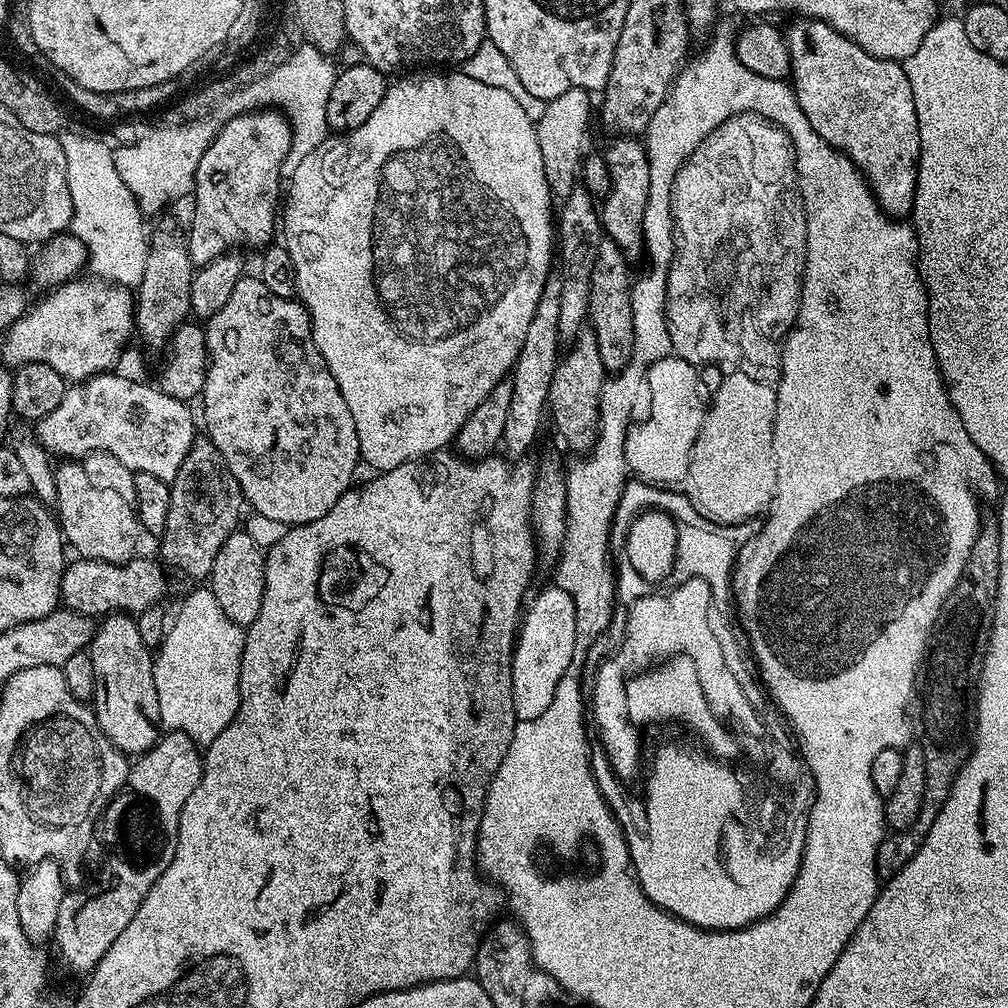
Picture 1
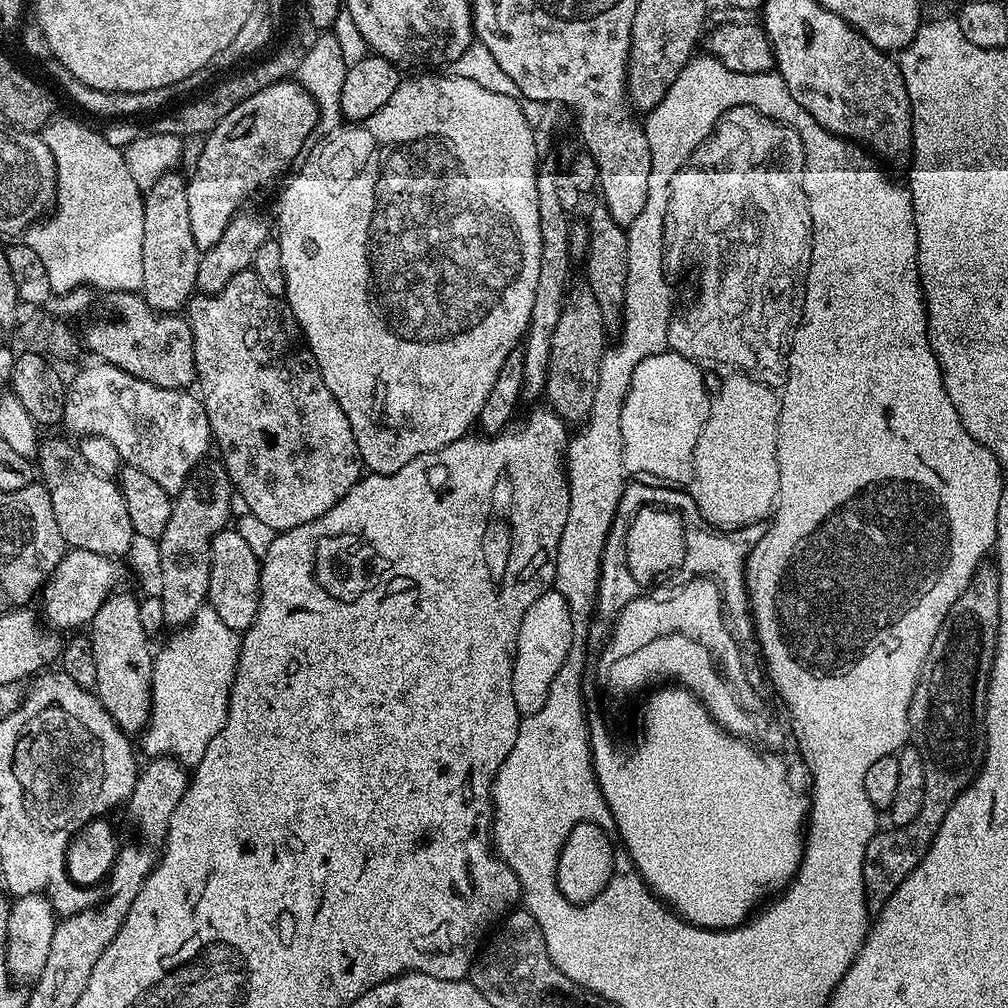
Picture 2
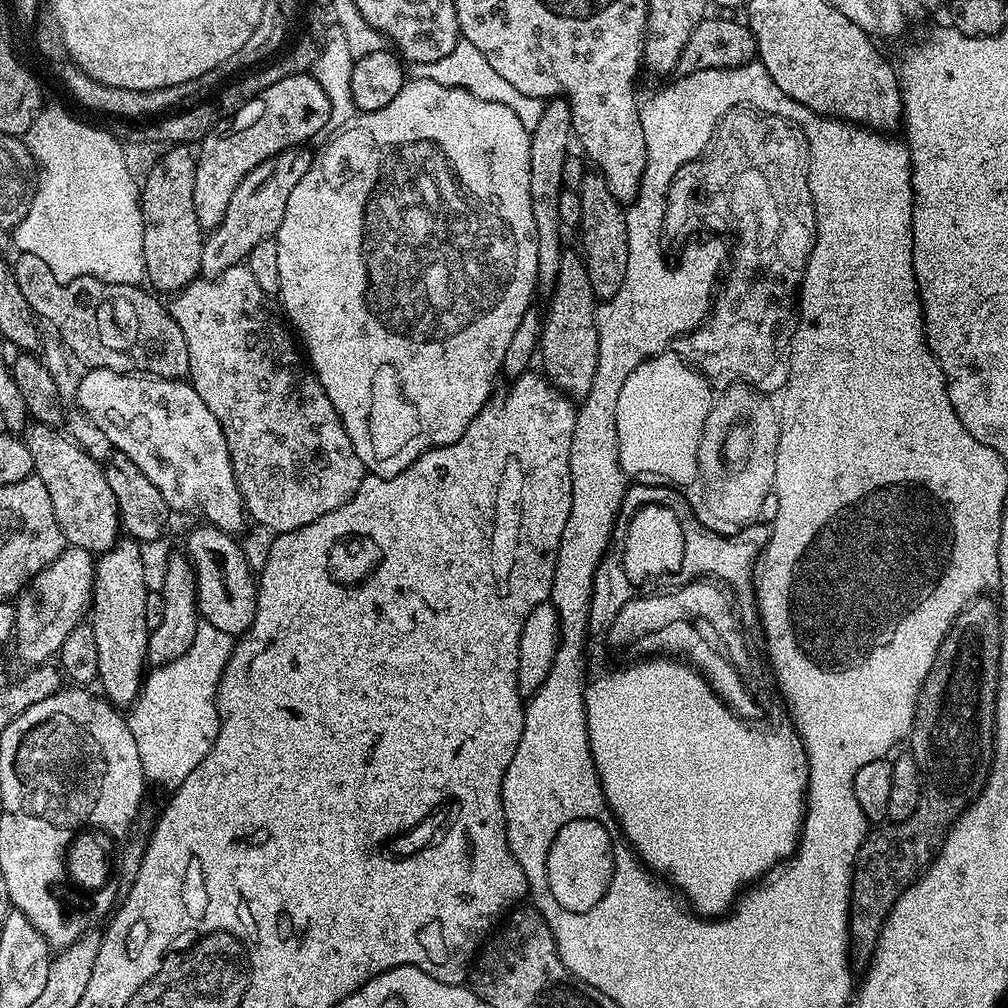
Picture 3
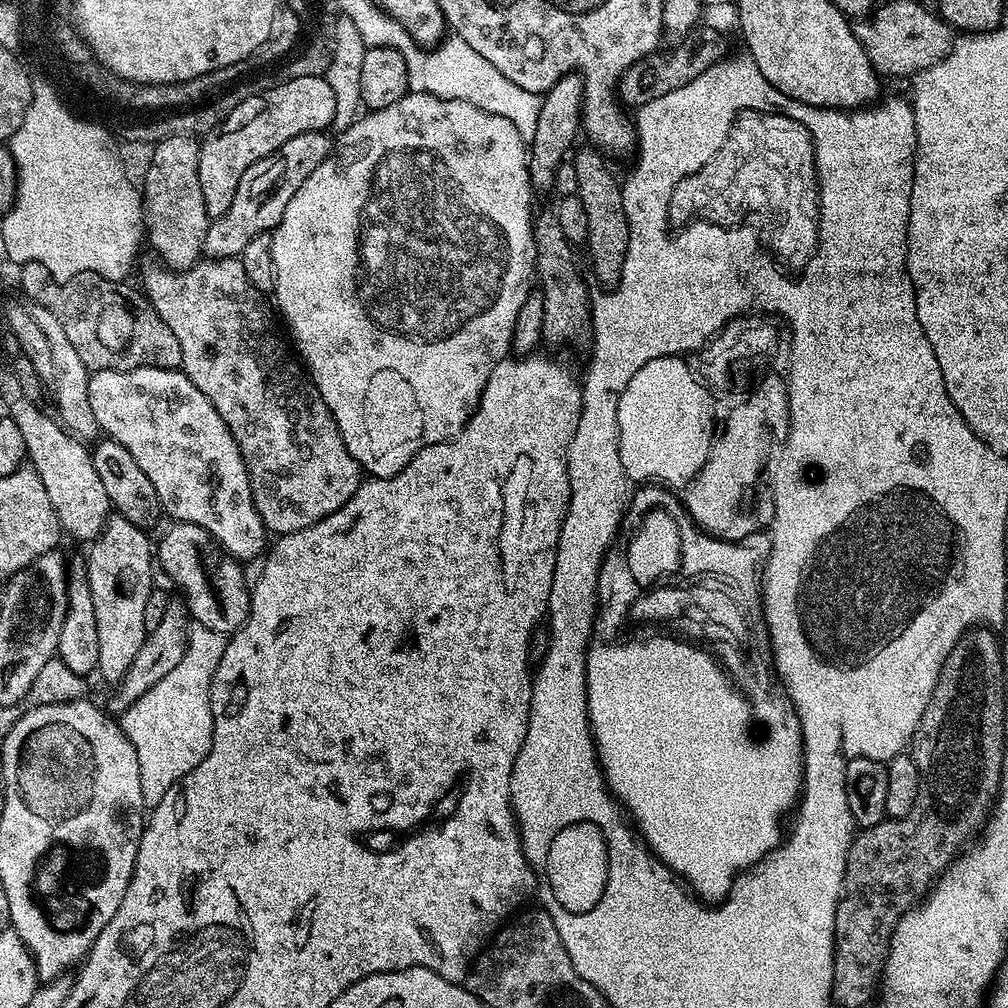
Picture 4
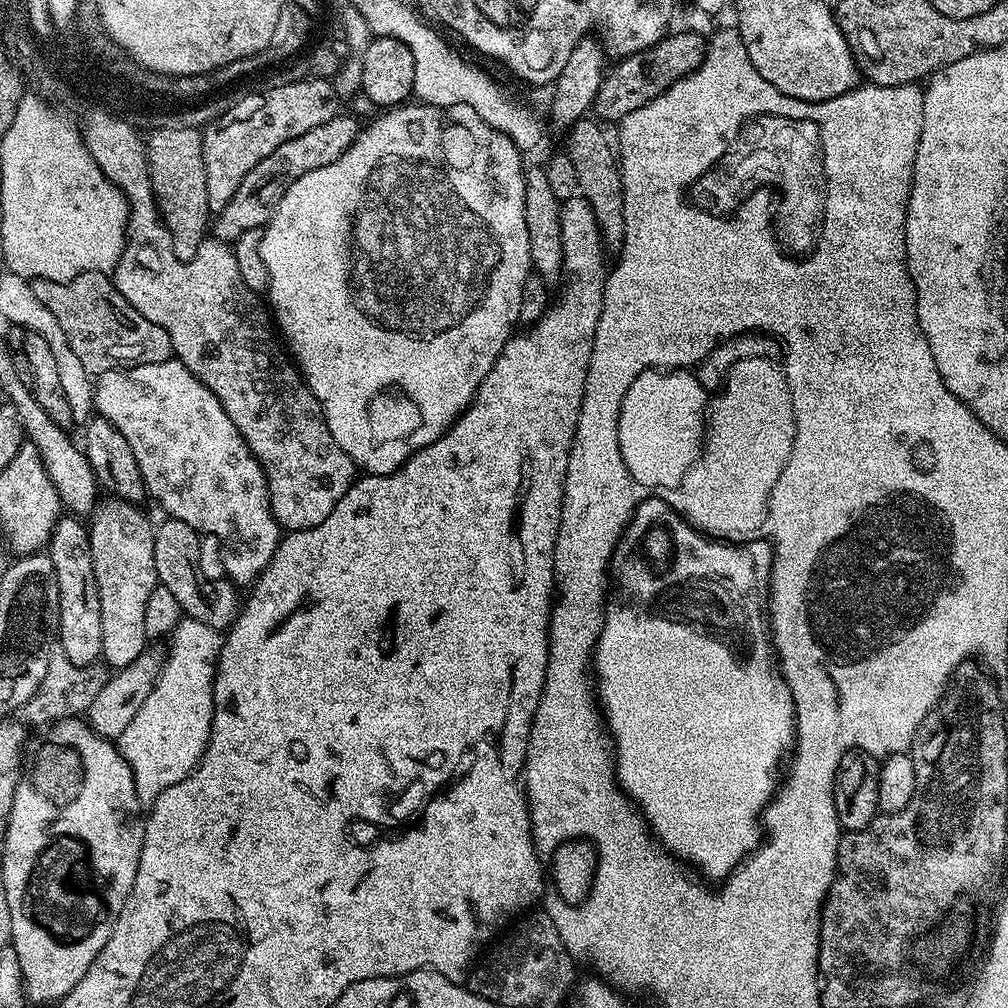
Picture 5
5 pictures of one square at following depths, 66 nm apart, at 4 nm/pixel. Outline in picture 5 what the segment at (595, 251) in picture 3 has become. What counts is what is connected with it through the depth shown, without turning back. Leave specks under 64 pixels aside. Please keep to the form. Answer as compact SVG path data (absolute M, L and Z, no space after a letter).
M585 118L567 129L566 155L570 162L574 162L574 170L578 173L579 195L590 202L590 210L594 210L605 249L616 250L624 242L624 191L613 141L611 144L607 134L599 127L603 128L595 119Z

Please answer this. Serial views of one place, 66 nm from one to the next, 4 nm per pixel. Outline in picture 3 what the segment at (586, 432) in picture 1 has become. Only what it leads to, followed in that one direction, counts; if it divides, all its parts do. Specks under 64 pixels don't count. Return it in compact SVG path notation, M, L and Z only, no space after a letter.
M565 251L561 255L556 285L552 295L547 297L546 304L548 312L546 308L538 353L539 359L544 359L543 375L551 380L552 387L559 392L573 401L582 401L586 394L590 394L590 386L594 386L594 370L598 366L598 301L579 251Z

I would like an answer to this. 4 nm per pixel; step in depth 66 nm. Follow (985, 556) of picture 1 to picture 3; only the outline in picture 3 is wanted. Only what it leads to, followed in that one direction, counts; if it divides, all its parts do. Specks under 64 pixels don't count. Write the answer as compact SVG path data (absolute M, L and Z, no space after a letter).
M985 594L977 596L975 600L970 601L966 607L958 614L958 618L952 620L950 630L946 634L946 638L942 638L942 646L938 646L938 654L934 658L934 662L930 666L930 674L926 674L926 682L922 686L922 690L918 694L918 702L916 703L916 713L912 719L912 731L910 733L910 751L916 765L920 767L920 797L918 798L918 810L914 810L914 814L910 814L910 818L906 818L900 824L891 822L885 823L877 830L869 831L865 836L862 846L856 855L856 865L852 867L852 898L848 906L848 935L850 937L850 948L856 956L863 962L871 961L872 951L876 948L876 943L880 937L882 926L886 922L886 918L890 914L890 910L894 906L894 902L898 902L898 898L911 886L920 873L924 871L932 862L932 857L940 850L940 845L944 842L944 837L948 834L948 829L961 814L968 808L968 805L976 799L984 784L988 781L988 771L992 769L992 739L996 736L996 691L998 690L998 678L1000 677L1000 610L997 601L991 595Z

